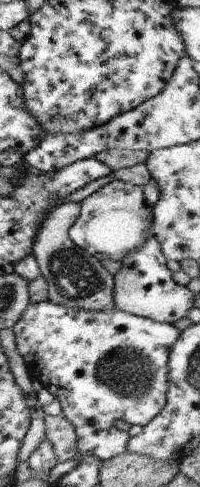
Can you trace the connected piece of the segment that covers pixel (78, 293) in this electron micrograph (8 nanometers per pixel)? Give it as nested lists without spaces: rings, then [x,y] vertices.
[[[70,201],[50,209],[42,219],[42,227],[38,227],[38,235],[34,235],[31,257],[34,257],[46,283],[47,300],[50,303],[84,311],[112,311],[115,309],[113,276],[102,267],[100,261],[87,255],[80,247],[75,247],[68,237],[68,229],[74,225],[78,215],[80,201]]]

